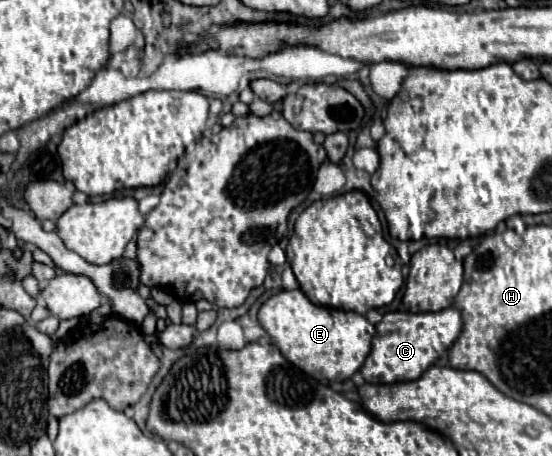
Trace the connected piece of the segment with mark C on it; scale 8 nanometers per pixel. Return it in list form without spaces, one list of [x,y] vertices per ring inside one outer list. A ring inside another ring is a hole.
[[[448,307],[438,313],[386,313],[380,325],[376,325],[376,335],[372,339],[372,351],[362,365],[362,375],[366,381],[414,381],[430,365],[434,365],[440,353],[434,349],[434,337],[440,337],[442,349],[450,349],[454,339],[462,331],[460,311]]]

